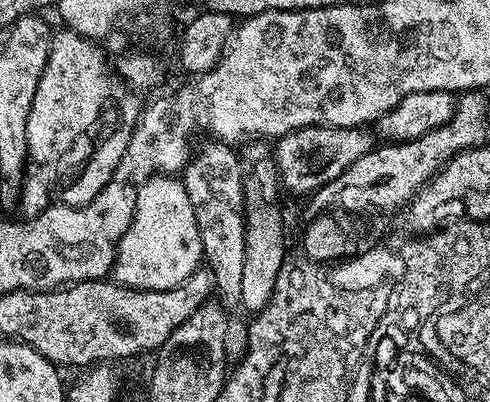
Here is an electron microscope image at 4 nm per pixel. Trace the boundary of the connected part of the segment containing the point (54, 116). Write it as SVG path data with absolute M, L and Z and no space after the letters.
M70 30L56 31L51 37L49 58L41 74L41 82L37 82L37 94L33 94L33 106L29 110L29 130L27 131L28 165L23 178L23 190L19 193L18 203L23 204L27 214L38 214L48 208L52 202L67 204L71 208L80 208L87 204L113 178L113 170L121 162L121 154L125 154L127 144L119 144L115 140L115 148L107 152L107 148L91 148L91 84L95 80L103 80L103 88L111 88L111 80L107 80L107 72L112 65L102 52L100 45L94 40Z

